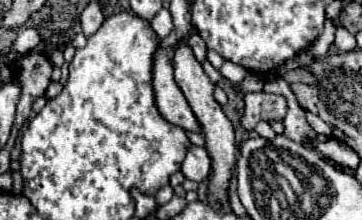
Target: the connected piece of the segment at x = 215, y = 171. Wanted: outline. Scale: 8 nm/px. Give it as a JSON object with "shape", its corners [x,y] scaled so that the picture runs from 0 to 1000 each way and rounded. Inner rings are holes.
{"shape":[[[494,191],[489,227],[483,227],[483,264],[478,264],[478,300],[483,300],[483,373],[494,382],[494,400],[506,409],[539,536],[550,545],[550,564],[561,573],[561,618],[572,636],[572,691],[588,727],[588,764],[583,764],[583,836],[577,836],[577,909],[588,918],[627,918],[633,882],[627,882],[627,845],[633,845],[633,809],[638,809],[638,764],[649,755],[649,700],[655,700],[655,655],[649,655],[649,609],[644,609],[644,573],[633,555],[633,536],[616,518],[605,464],[588,445],[588,400],[594,382],[577,364],[577,345],[561,327],[555,291],[544,282],[544,264],[528,245],[528,218],[517,191]]]}

